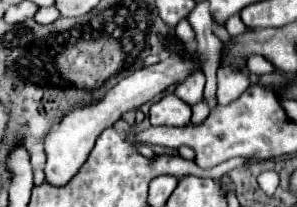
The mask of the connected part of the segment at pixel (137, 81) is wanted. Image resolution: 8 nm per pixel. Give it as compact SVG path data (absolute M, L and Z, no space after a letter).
M189 46L189 56L195 60L193 64L185 62L185 58L173 58L173 54L171 54L153 66L145 66L145 68L133 72L131 76L123 78L115 88L111 88L103 96L103 100L99 100L97 104L69 112L57 126L53 126L45 138L45 152L47 152L45 176L47 176L47 182L53 186L65 186L79 172L79 168L85 164L89 152L95 146L97 136L105 128L113 126L127 110L133 110L133 108L137 110L145 102L153 100L157 94L165 92L169 86L183 82L187 78L187 74L193 74L193 70L201 70L201 62L197 62L197 52L193 46Z

